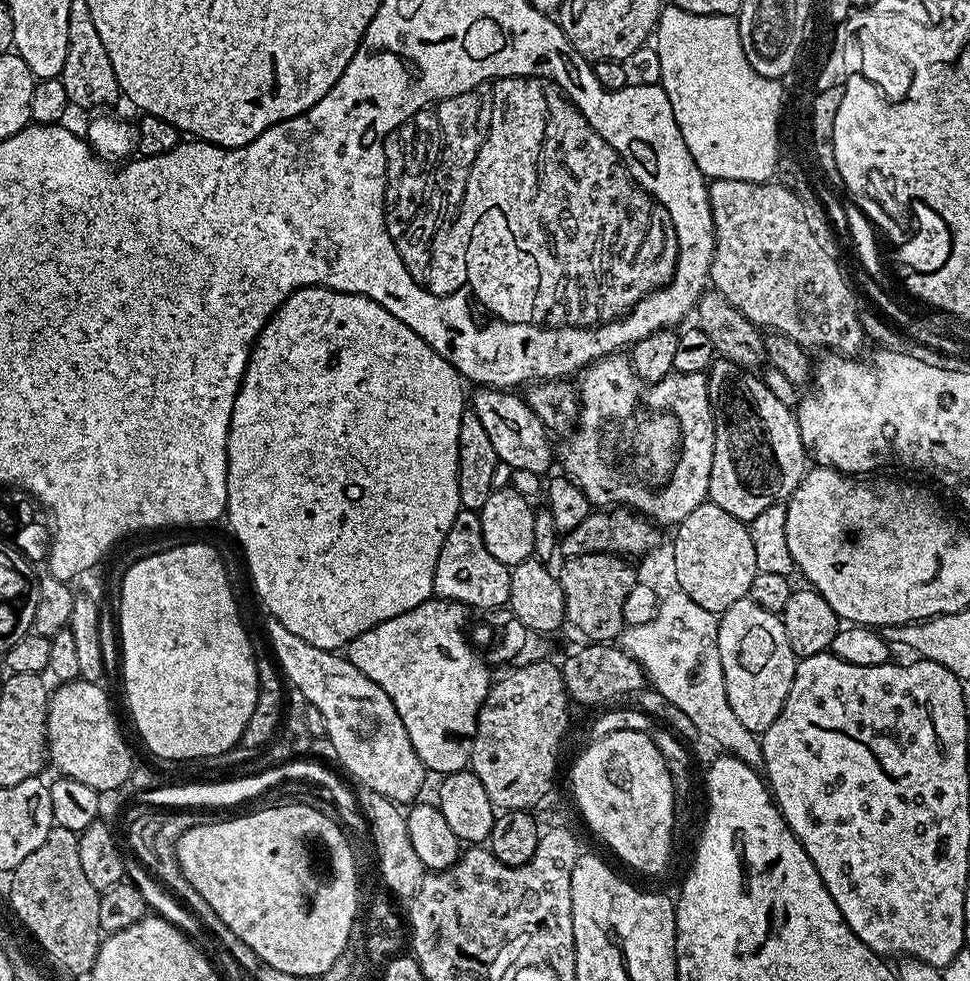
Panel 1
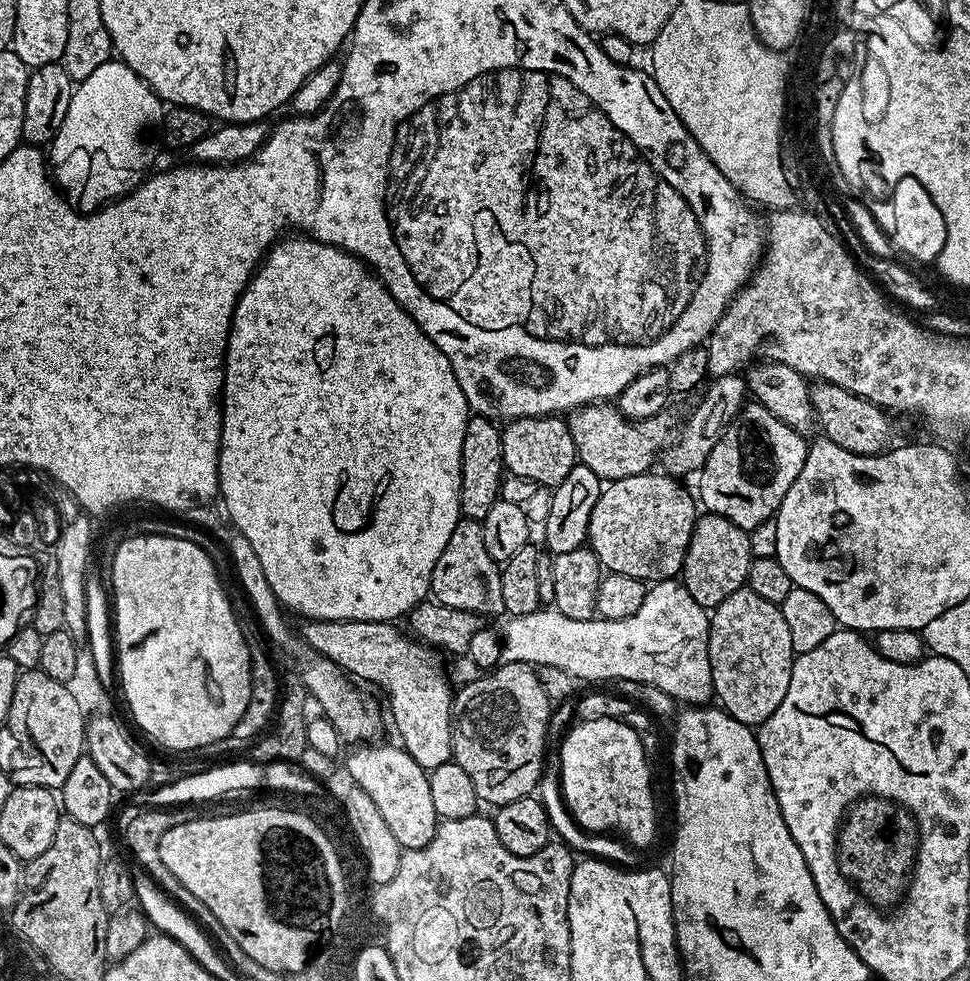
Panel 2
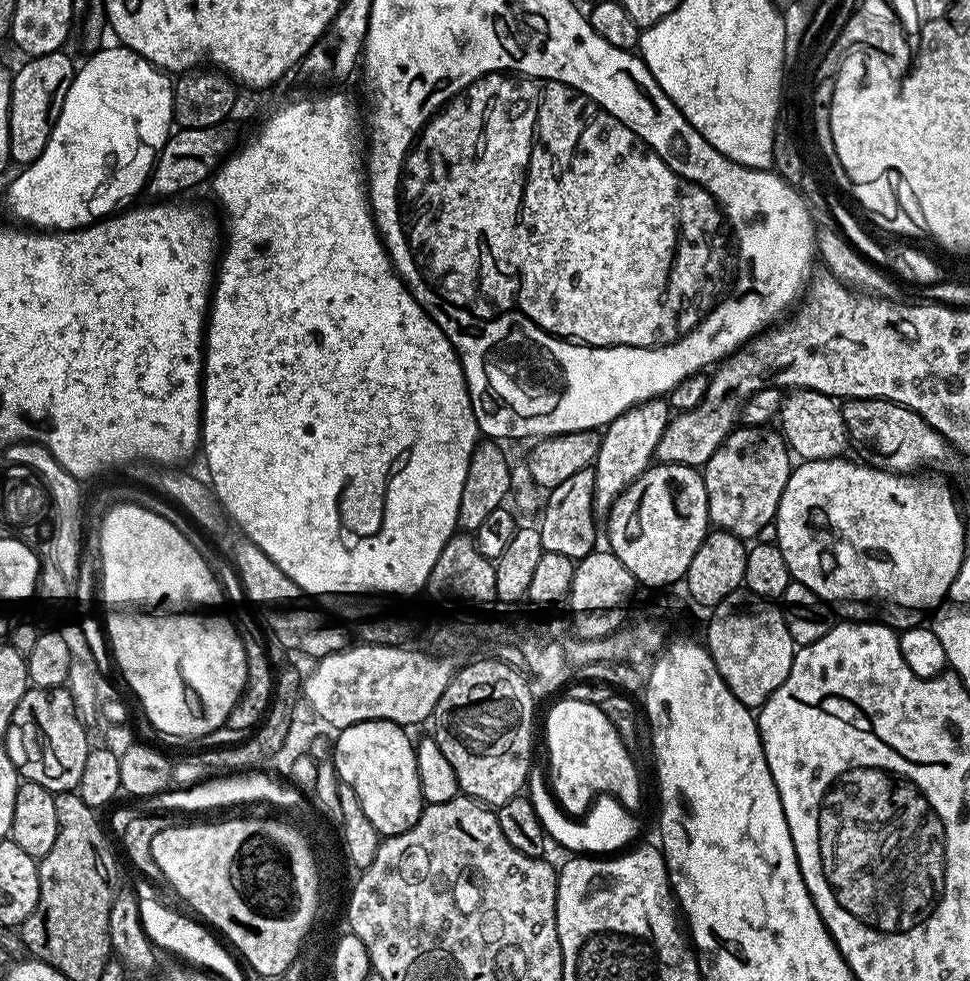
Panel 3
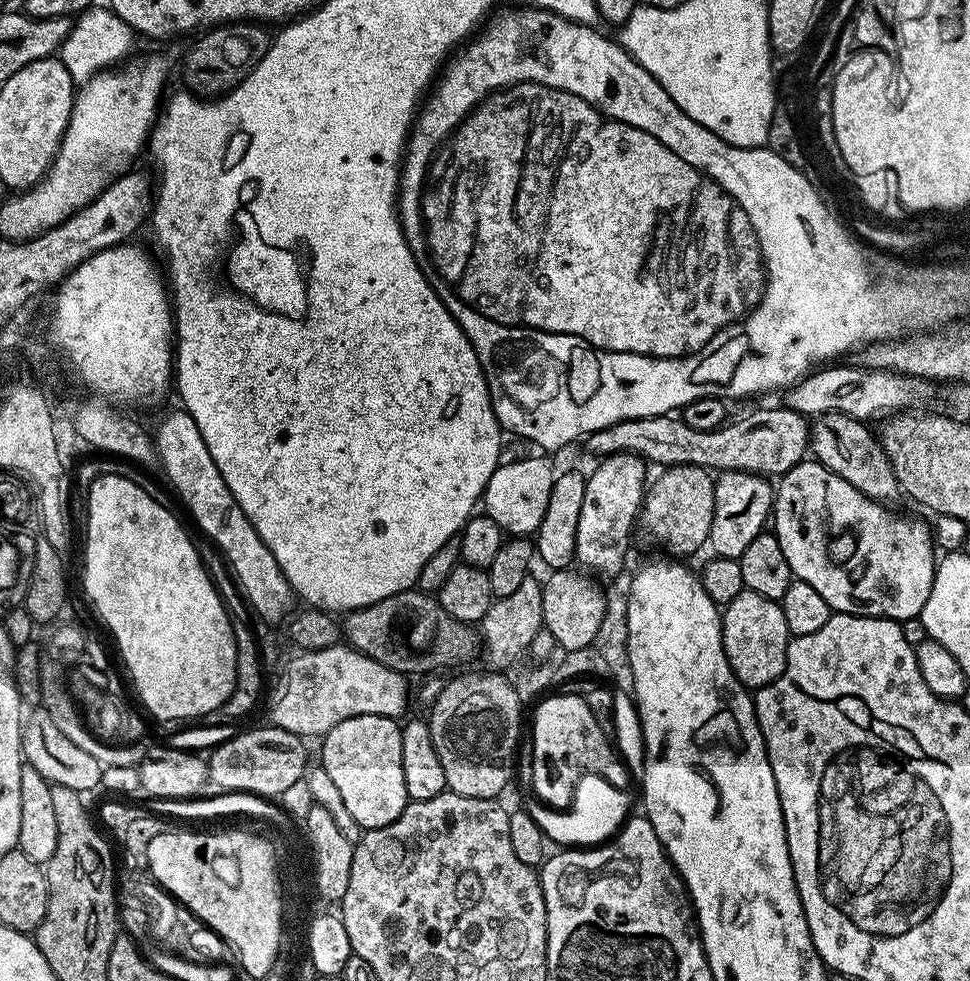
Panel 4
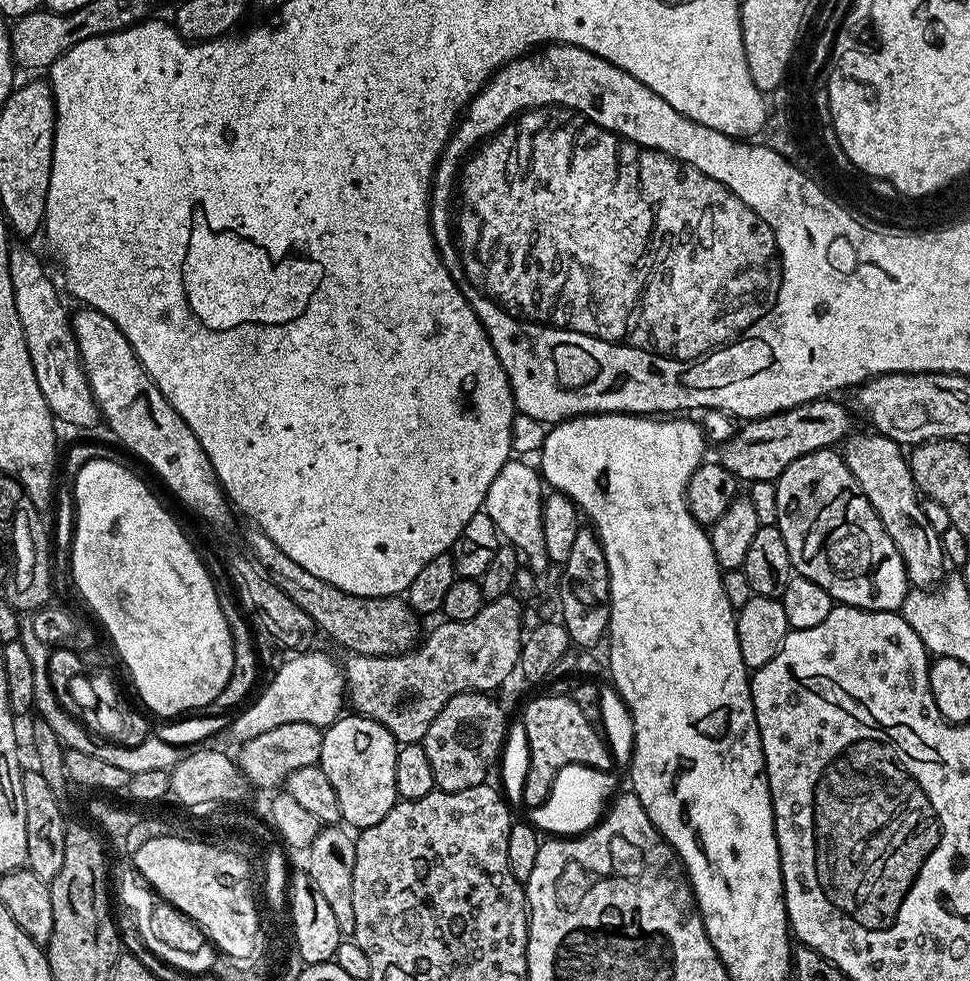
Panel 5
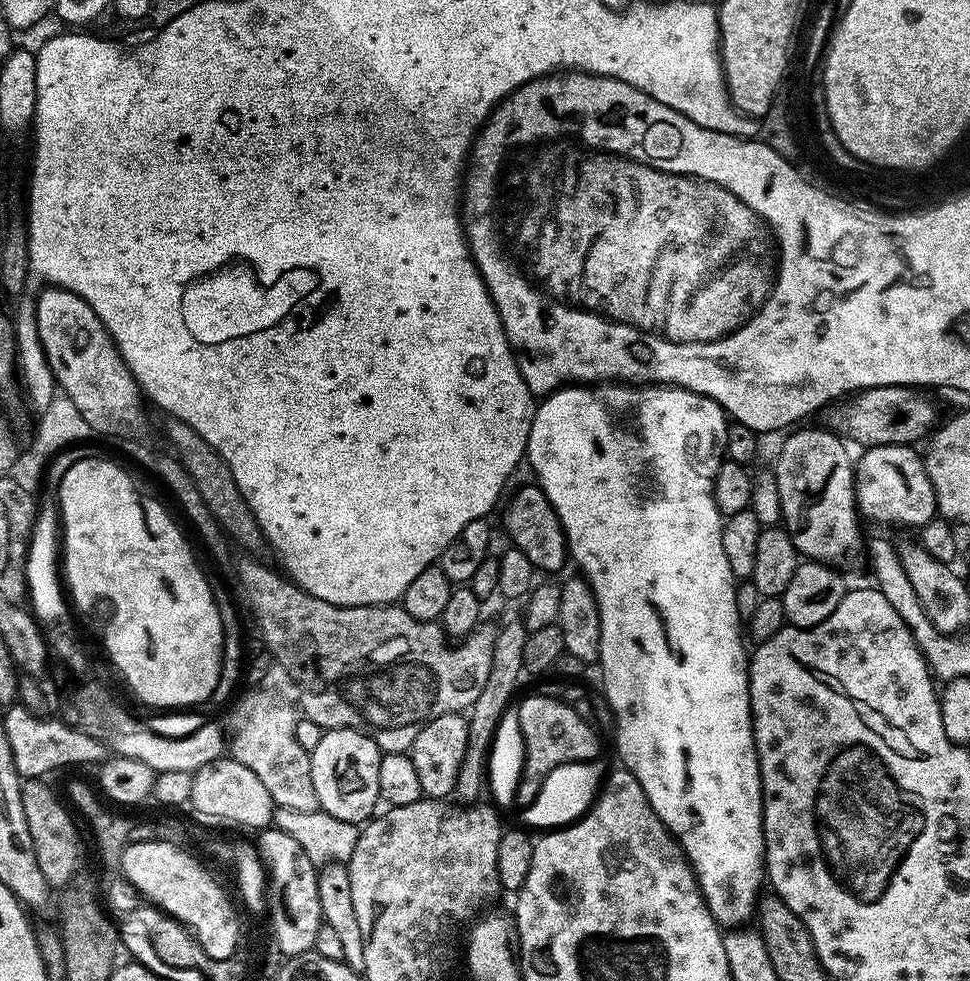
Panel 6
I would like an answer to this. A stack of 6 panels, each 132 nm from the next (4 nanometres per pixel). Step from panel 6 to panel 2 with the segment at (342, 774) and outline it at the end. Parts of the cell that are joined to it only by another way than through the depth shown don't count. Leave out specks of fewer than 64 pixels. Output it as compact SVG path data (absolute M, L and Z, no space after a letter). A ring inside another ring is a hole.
M372 742L355 748L344 761L344 767L373 799L401 849L408 851L426 846L426 842L434 838L438 823L434 802L430 798L429 773L418 766L418 762L414 762L414 758L401 745Z

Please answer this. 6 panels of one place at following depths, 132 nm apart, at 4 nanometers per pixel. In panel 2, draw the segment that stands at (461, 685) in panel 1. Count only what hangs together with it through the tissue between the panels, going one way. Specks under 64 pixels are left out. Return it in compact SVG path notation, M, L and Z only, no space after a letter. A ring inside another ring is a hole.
M310 620L301 625L298 632L307 647L313 648L317 654L334 662L340 671L349 677L377 684L388 695L388 704L392 707L392 724L400 735L399 743L409 756L414 758L414 762L418 762L418 766L431 770L452 760L454 688L450 683L446 664L444 668L443 662L436 657L436 648L421 643L407 631L399 632L395 623L386 620Z

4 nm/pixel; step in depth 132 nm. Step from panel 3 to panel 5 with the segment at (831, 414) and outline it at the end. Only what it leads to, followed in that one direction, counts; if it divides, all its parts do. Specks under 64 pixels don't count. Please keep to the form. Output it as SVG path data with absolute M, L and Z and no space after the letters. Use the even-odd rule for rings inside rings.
M852 434L843 441L844 464L850 474L854 474L862 494L866 494L870 506L878 514L886 534L890 534L894 546L898 546L898 554L902 554L906 566L909 585L912 588L931 589L939 585L945 575L946 561L944 548L940 545L941 533L936 532L930 522L926 522L924 506L918 495L905 449L890 438L879 434L871 435Z

